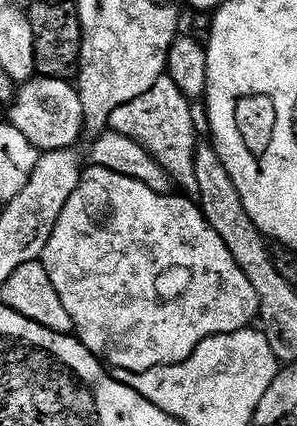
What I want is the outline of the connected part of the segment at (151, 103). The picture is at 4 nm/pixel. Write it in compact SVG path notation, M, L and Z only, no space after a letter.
M165 74L160 80L156 80L156 84L144 92L143 95L116 108L116 110L112 112L112 116L109 117L108 128L111 129L113 133L128 136L129 139L136 140L137 143L140 143L141 146L169 172L171 181L177 187L179 185L184 189L181 191L183 191L185 195L196 196L199 192L199 184L194 174L195 152L200 144L200 139L198 139L194 112L191 106L193 106L191 99L186 98L184 94L180 92L180 88L176 86L175 81L172 80L168 74Z

